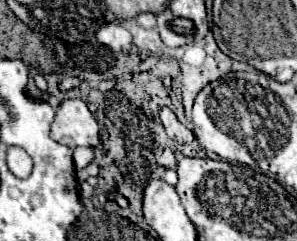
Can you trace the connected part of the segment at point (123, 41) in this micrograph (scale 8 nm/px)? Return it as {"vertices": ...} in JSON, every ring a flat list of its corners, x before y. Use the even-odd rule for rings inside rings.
{"vertices":[[106,23,96,31,96,39,112,51,128,53,132,47,132,35,120,23]]}

